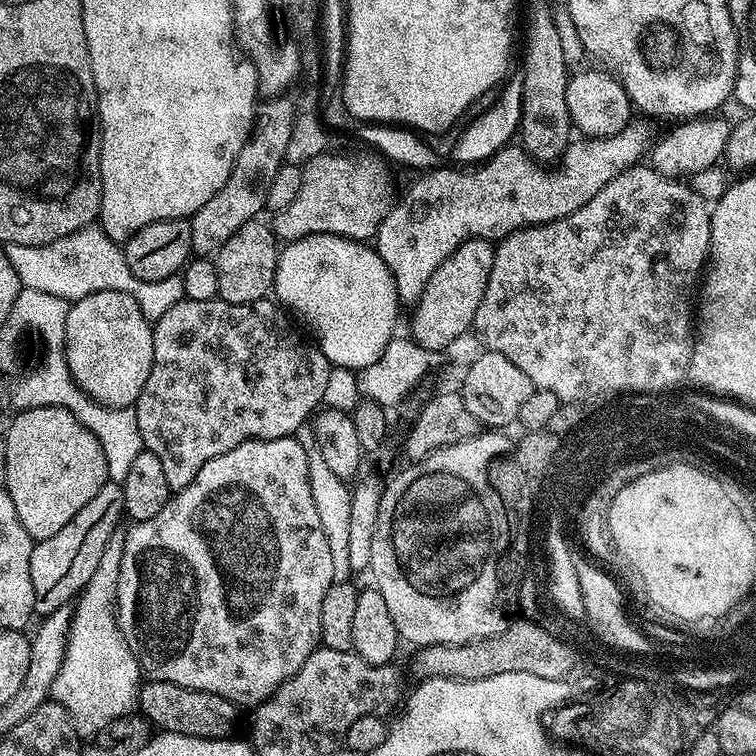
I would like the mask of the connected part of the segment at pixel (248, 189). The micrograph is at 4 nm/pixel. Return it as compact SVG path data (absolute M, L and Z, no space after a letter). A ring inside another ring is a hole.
M288 94L265 99L257 107L252 133L242 150L238 150L238 158L230 170L230 178L226 178L226 186L218 189L198 211L191 213L192 250L197 257L215 257L216 251L226 238L230 238L230 234L234 234L234 230L242 230L246 222L257 219L261 215L259 212L265 211L270 182L274 182L274 174L278 174L281 164L285 163L297 113L298 107Z

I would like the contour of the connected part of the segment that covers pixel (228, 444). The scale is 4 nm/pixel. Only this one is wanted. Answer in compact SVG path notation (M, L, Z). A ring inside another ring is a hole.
M185 298L154 321L153 366L134 407L144 448L158 454L173 493L190 486L194 474L210 458L218 458L218 454L226 454L234 446L242 446L247 440L277 440L299 432L309 423L308 415L324 404L326 382L333 365L315 343L307 344L291 323L268 298L253 304L231 304L219 298L206 302Z

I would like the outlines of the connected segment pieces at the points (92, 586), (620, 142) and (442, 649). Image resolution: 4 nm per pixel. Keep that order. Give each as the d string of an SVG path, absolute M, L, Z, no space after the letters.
M117 526L102 550L102 558L98 558L98 566L89 571L88 583L74 608L66 658L52 687L51 699L72 715L76 721L76 731L84 738L95 736L111 720L129 715L142 683L140 664L134 658L116 619L116 595L118 578L122 574L125 535L125 529Z
M631 131L619 132L613 136L601 136L594 143L582 138L573 139L554 172L542 172L539 169L541 167L523 148L507 146L497 150L492 157L471 170L439 166L417 175L417 180L409 186L408 193L397 204L395 201L389 207L386 218L374 237L375 250L382 262L386 262L394 278L397 297L403 303L405 300L408 306L415 305L430 274L434 274L434 270L438 270L438 266L442 266L442 262L446 262L446 258L450 258L450 254L454 254L454 250L458 250L458 246L467 240L499 242L520 228L549 224L574 214L574 210L582 210L582 206L586 206L586 202L590 202L590 198L594 198L594 194L598 194L598 190L606 186L606 182L639 161L636 159L640 156L640 140L632 135Z
M523 618L511 621L502 634L475 640L469 644L435 644L420 648L420 668L425 677L437 676L451 680L489 680L494 674L534 674L534 678L563 680L571 677L572 667L576 664L578 652L566 642L558 642L534 626L534 622Z

